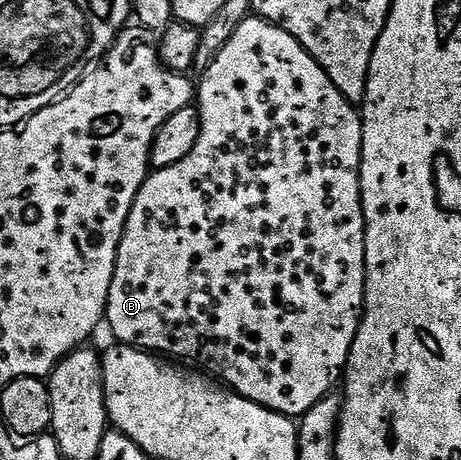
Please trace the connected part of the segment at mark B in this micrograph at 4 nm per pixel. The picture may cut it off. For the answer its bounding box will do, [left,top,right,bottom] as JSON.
[105,17,365,417]

